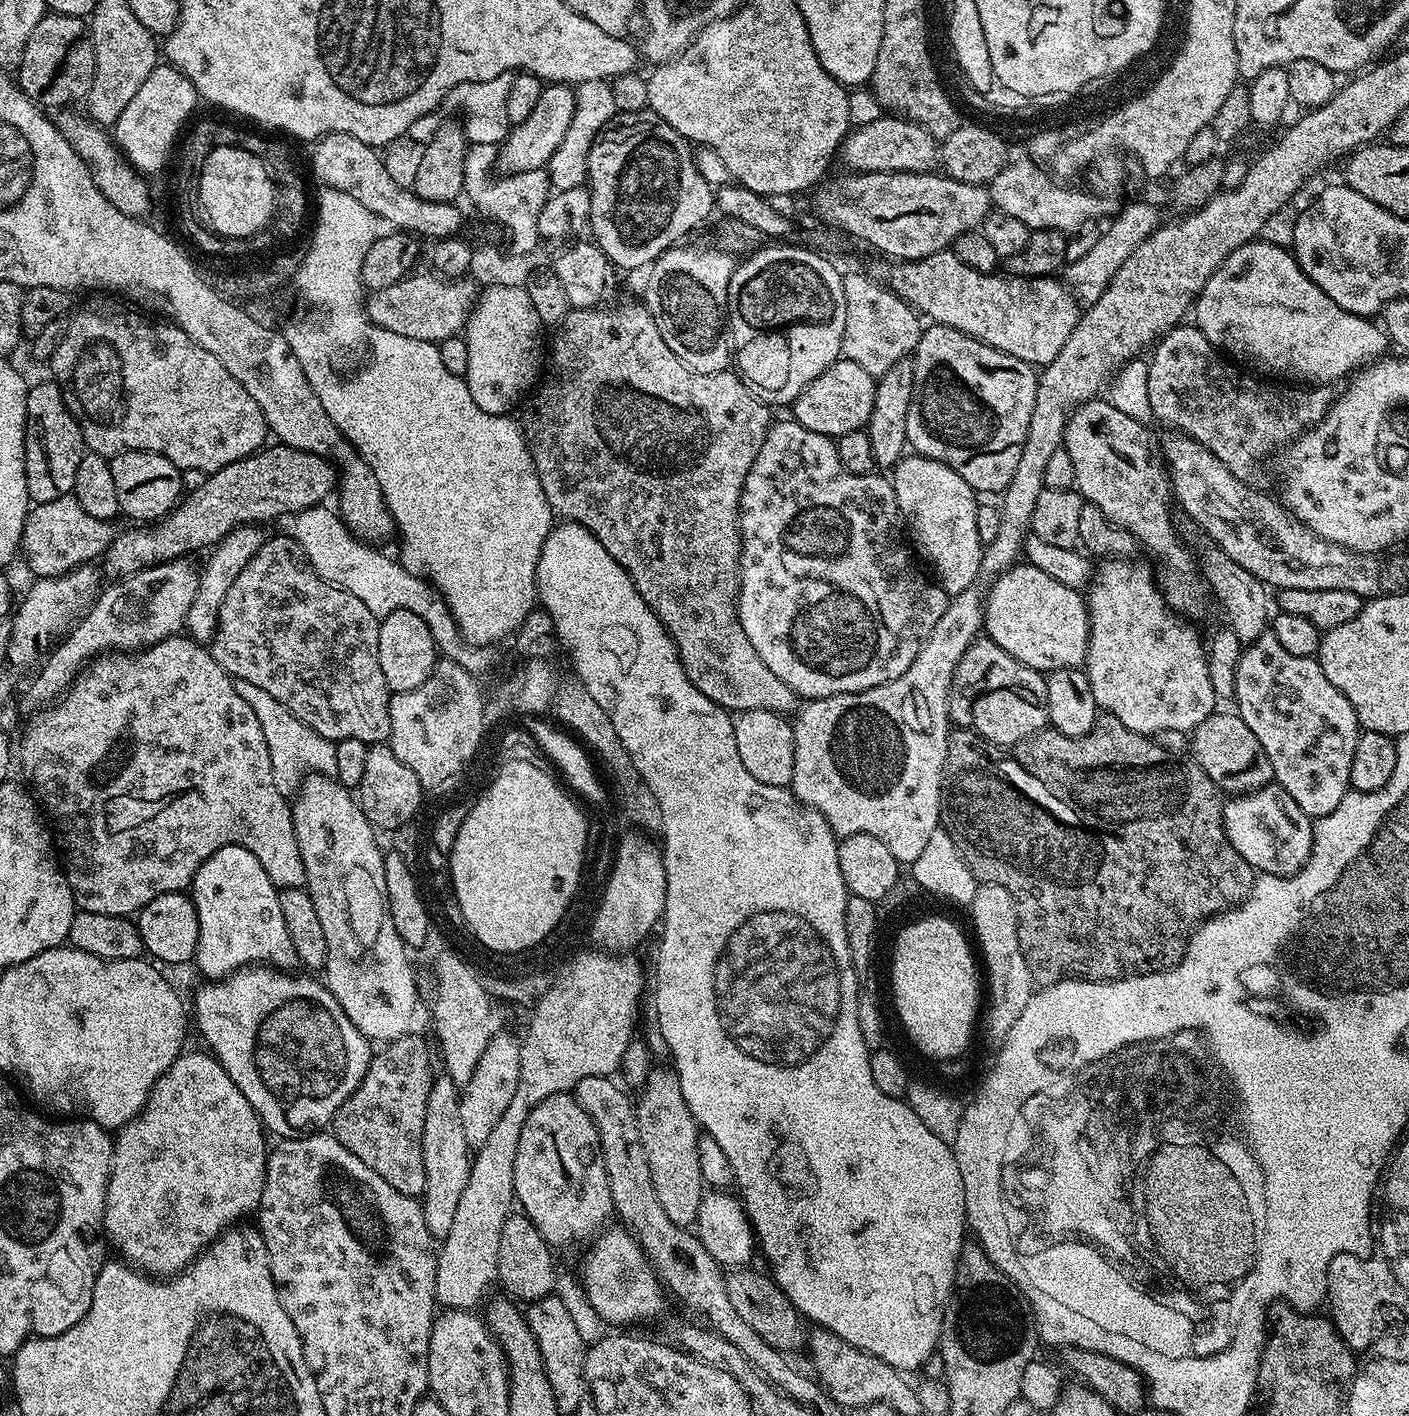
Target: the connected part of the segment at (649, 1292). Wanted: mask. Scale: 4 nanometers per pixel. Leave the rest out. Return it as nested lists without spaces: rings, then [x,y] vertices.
[[[608,1226],[595,1240],[587,1245],[584,1265],[580,1276],[584,1279],[584,1292],[588,1295],[588,1304],[608,1324],[636,1324],[639,1320],[652,1320],[664,1312],[666,1289],[648,1255],[640,1248],[636,1237],[623,1226]]]

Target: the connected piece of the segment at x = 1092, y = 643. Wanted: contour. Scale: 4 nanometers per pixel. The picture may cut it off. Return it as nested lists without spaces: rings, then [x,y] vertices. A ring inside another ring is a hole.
[[[1108,558],[1103,561],[1095,573],[1094,579],[1086,588],[1086,603],[1088,605],[1088,658],[1086,671],[1090,690],[1094,690],[1097,709],[1103,710],[1107,715],[1118,718],[1122,726],[1134,730],[1143,736],[1154,738],[1162,730],[1182,730],[1191,733],[1192,729],[1199,726],[1205,718],[1217,711],[1218,701],[1214,694],[1214,686],[1210,686],[1210,670],[1208,669],[1208,658],[1206,655],[1206,644],[1200,636],[1170,607],[1157,577],[1154,575],[1154,568],[1148,564],[1131,564],[1128,558]]]

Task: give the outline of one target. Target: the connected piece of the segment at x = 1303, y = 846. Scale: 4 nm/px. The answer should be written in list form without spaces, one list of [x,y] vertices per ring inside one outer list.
[[[1275,782],[1225,803],[1224,829],[1231,845],[1252,868],[1269,876],[1292,876],[1305,864],[1313,844],[1312,826],[1311,817]]]

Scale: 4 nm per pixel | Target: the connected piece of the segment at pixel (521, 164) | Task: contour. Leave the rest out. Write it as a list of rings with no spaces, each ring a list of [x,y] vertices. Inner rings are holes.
[[[548,84],[542,90],[542,98],[538,98],[538,106],[534,106],[530,118],[526,122],[515,125],[499,145],[496,163],[501,173],[520,171],[538,171],[547,169],[550,154],[562,146],[562,138],[566,138],[566,130],[570,130],[570,122],[574,122],[576,113],[576,93],[566,84]]]

